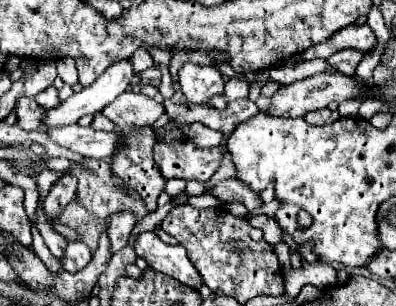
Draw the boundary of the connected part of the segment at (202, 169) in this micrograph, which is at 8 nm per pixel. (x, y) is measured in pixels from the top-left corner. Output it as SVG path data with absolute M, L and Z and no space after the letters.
M190 140L156 144L154 160L166 180L210 180L220 166L220 148L198 148Z

